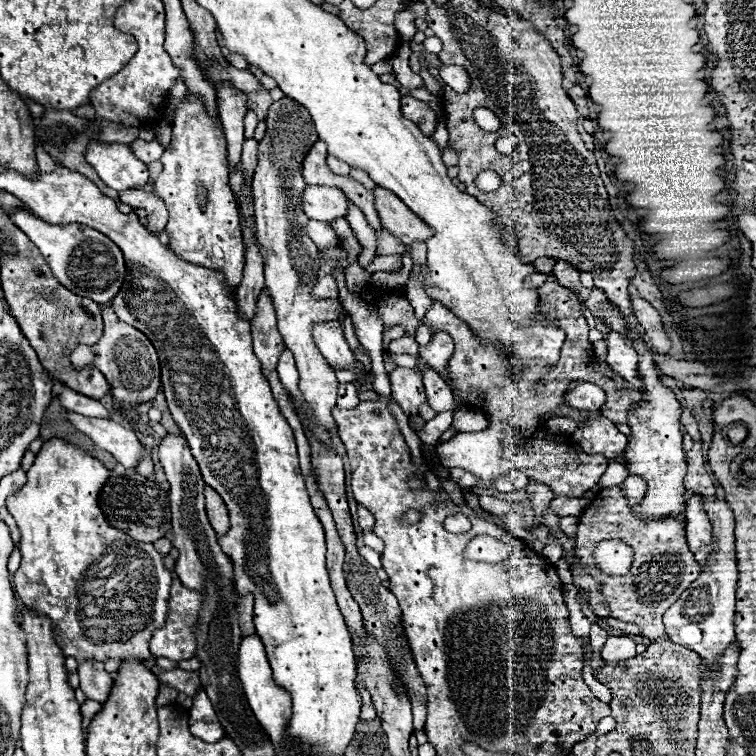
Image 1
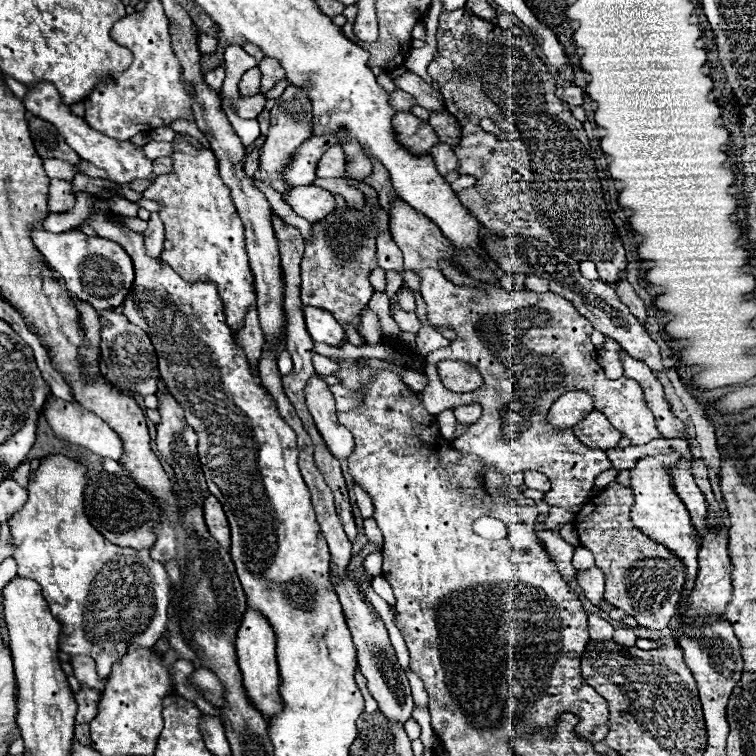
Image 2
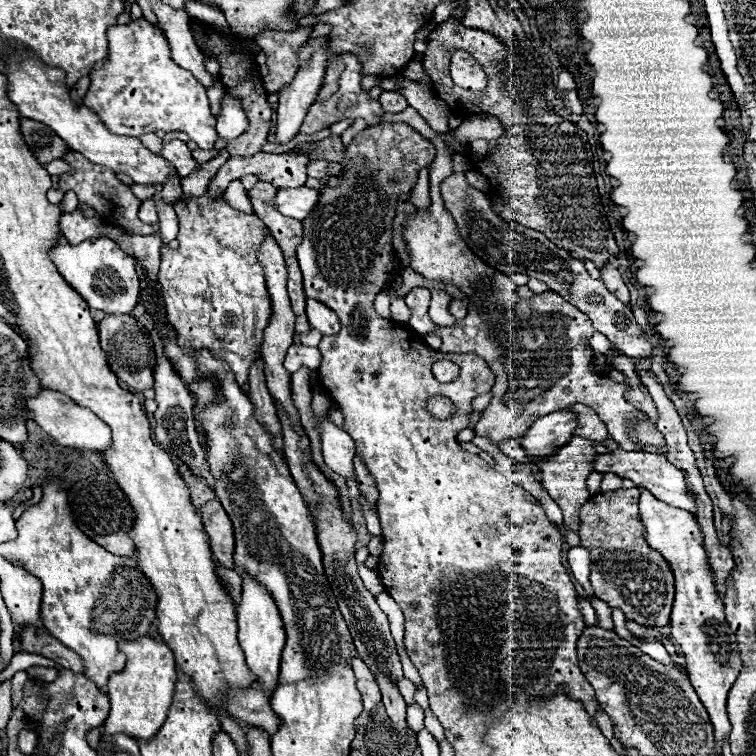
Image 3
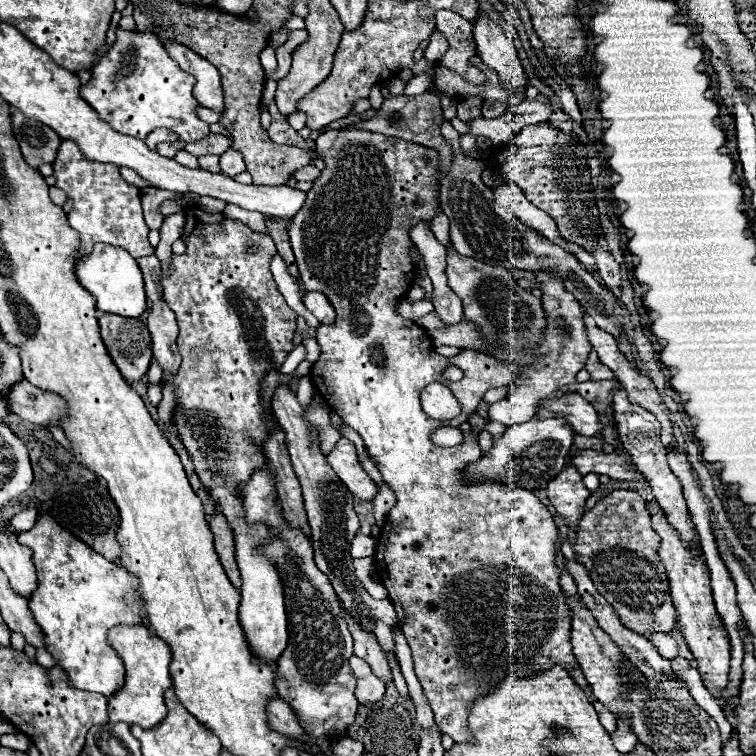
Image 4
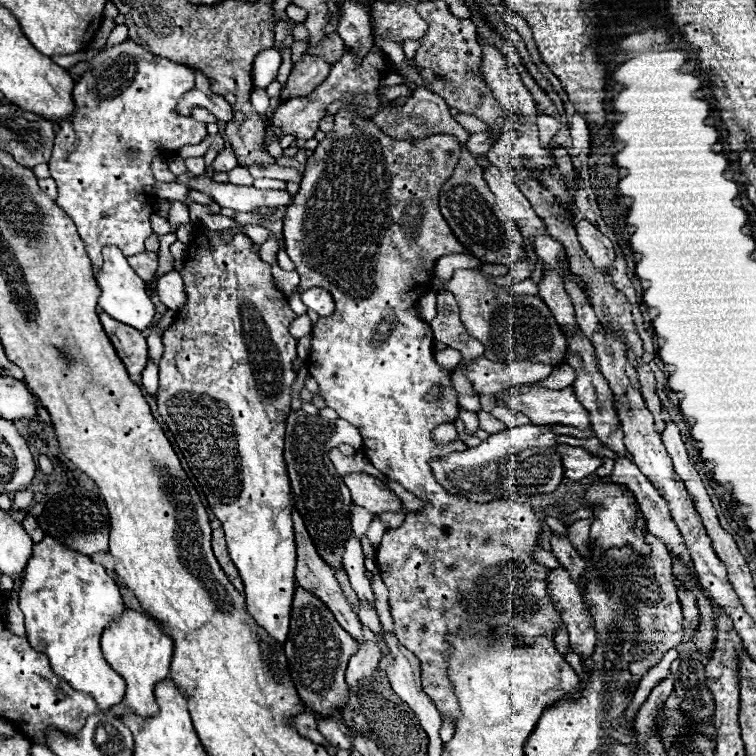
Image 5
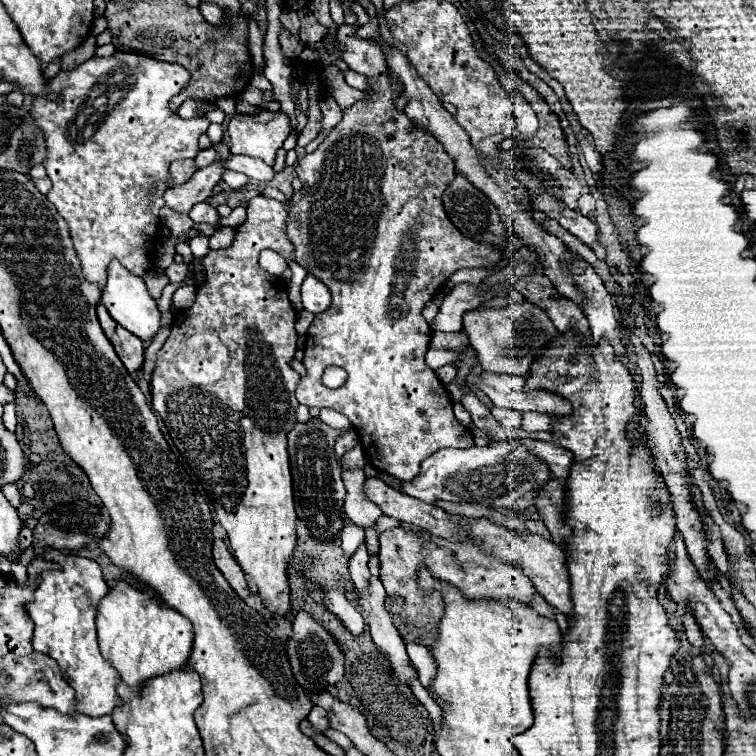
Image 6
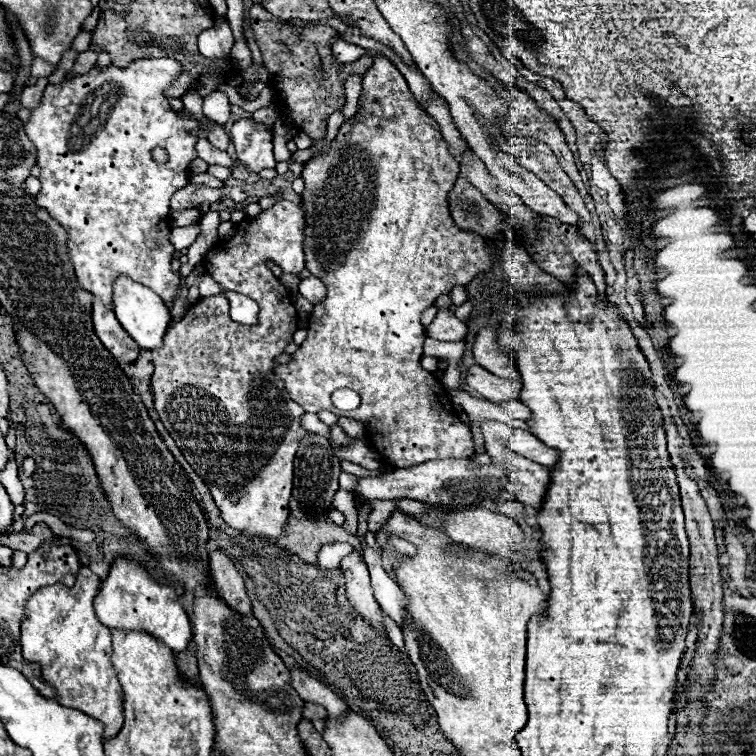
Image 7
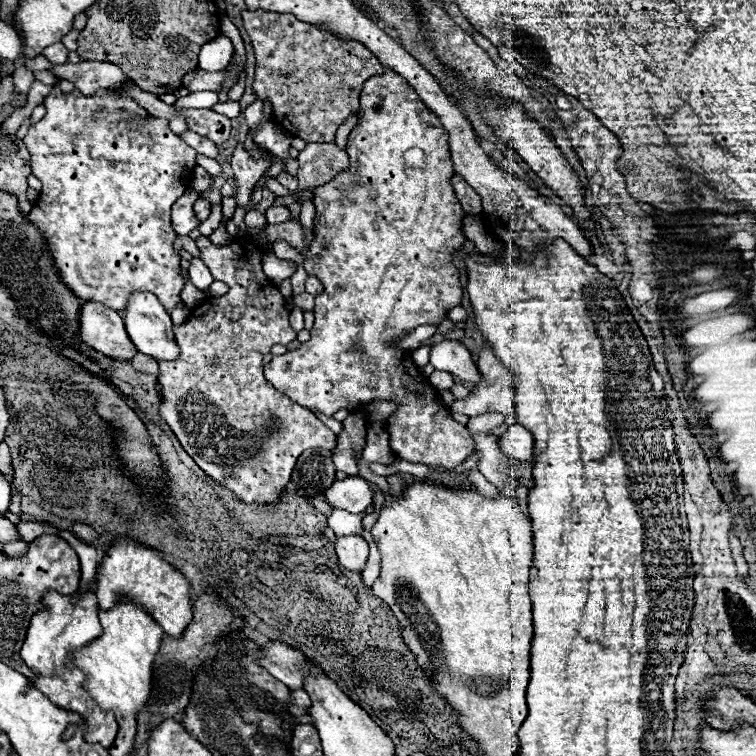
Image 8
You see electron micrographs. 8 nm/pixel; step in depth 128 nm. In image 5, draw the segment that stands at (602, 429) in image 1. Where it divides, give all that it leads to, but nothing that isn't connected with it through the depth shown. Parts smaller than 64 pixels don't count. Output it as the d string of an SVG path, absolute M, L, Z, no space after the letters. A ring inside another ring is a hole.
M534 382L528 388L518 384L508 388L506 398L500 402L526 414L534 424L558 422L576 428L590 428L590 418L586 408L576 400L572 386L562 390L552 390Z

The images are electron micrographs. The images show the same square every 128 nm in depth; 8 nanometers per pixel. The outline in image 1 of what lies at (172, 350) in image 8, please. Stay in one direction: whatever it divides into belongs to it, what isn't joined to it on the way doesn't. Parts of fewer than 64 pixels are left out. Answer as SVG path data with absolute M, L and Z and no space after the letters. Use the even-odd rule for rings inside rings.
M16 210L12 214L12 222L38 246L60 284L76 296L90 298L96 304L106 304L122 288L126 262L120 248L108 236L82 224L48 224L26 210Z

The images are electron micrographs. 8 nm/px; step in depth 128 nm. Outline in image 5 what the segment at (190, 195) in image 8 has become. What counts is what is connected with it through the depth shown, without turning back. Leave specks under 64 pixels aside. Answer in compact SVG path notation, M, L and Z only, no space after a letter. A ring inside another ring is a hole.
M224 148L224 150L218 152L216 160L214 160L212 166L206 170L206 174L212 176L212 174L216 174L216 172L230 172L230 170L236 168L236 166L238 166L238 160L236 160L234 152L232 152L230 148ZM170 200L170 224L172 228L178 228L182 224L188 224L190 216L188 216L188 208L186 204L178 202L178 200Z

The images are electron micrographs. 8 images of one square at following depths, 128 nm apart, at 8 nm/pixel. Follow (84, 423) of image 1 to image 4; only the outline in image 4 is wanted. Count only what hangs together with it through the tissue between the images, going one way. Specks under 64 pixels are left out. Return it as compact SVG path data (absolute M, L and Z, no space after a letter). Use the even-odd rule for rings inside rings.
M28 380L10 386L4 402L12 414L40 426L48 426L48 422L60 424L60 418L64 416L64 400L56 394L46 394L38 390Z

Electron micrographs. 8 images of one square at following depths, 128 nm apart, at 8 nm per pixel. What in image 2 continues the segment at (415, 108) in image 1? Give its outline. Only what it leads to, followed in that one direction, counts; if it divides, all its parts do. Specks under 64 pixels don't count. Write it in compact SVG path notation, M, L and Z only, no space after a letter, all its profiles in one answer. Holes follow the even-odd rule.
M398 112L392 124L394 124L394 134L396 134L398 144L402 144L414 156L428 154L432 146L436 146L438 142L438 136L430 128L430 124L422 122L410 112Z

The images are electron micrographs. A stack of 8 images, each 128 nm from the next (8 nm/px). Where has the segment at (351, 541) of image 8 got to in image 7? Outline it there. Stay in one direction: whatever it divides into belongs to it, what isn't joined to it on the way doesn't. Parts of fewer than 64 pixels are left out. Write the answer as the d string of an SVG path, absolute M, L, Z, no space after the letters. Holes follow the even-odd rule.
M358 550L350 552L346 558L342 558L340 562L342 570L344 570L344 578L346 578L346 594L348 600L352 602L352 606L368 620L372 622L372 626L376 630L384 630L384 622L382 622L382 614L378 610L378 604L374 600L372 594L372 586L370 586L370 574L366 568L366 562L362 558L362 554Z

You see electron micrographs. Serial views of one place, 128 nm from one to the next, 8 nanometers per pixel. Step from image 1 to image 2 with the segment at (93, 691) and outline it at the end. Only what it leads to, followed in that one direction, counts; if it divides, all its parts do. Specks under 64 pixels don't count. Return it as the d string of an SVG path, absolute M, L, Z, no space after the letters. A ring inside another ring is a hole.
M70 656L70 666L74 670L74 676L80 684L86 684L90 688L104 690L106 680L100 680L96 674L96 664L90 656Z

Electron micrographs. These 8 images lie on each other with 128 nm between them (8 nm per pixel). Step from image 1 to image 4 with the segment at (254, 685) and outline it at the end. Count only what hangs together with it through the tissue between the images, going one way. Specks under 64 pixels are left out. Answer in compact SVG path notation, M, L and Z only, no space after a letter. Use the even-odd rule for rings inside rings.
M200 206L186 208L186 226L182 232L182 240L186 242L186 252L182 256L172 256L174 270L168 278L162 280L164 298L168 306L176 312L178 320L178 350L182 356L182 364L176 374L164 372L162 382L172 382L176 386L176 410L172 422L178 430L178 438L190 454L194 470L200 482L208 488L210 500L216 504L216 510L222 512L228 520L228 526L234 534L236 562L242 574L242 602L240 602L240 624L248 636L248 644L252 652L264 662L276 662L288 644L286 630L286 606L284 606L284 590L280 588L280 574L276 564L264 556L262 548L274 538L272 528L264 526L264 522L248 524L244 518L242 498L238 492L240 482L248 482L248 478L266 466L264 442L268 440L272 426L268 410L260 400L260 378L266 372L280 372L284 358L294 350L292 334L296 330L298 314L288 308L282 294L278 292L272 274L270 260L276 252L276 246L270 236L262 236L252 232L242 222L230 220L224 214L206 214ZM256 242L260 252L248 254L248 244Z

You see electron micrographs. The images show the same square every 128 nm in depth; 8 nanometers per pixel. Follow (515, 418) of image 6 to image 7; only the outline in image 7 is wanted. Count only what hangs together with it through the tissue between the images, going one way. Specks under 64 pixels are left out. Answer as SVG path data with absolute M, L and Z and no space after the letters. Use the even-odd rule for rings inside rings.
M450 390L451 402L460 402L463 411L470 419L470 426L475 443L475 452L470 457L472 461L477 460L477 454L484 448L484 438L481 433L480 424L483 420L498 422L510 422L510 416L496 404L484 399L477 399L464 390Z

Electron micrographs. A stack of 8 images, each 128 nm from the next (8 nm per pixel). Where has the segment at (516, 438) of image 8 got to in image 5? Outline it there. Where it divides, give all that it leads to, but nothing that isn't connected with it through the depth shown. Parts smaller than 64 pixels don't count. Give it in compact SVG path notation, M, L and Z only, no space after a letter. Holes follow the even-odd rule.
M560 444L560 458L564 462L564 476L570 480L582 480L590 474L594 474L600 466L602 460L586 452L584 448Z

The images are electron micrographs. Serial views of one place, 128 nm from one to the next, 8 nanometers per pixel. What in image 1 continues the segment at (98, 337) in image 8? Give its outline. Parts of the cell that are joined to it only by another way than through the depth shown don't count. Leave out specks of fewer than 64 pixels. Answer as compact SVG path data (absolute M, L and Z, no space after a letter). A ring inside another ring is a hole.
M104 308L102 318L104 318L104 334L100 342L94 346L76 346L76 350L72 350L70 360L74 368L84 368L92 364L108 378L108 384L112 388L132 390L132 392L112 392L114 398L122 404L136 406L152 400L160 390L160 362L152 342L140 330L122 322L112 308Z

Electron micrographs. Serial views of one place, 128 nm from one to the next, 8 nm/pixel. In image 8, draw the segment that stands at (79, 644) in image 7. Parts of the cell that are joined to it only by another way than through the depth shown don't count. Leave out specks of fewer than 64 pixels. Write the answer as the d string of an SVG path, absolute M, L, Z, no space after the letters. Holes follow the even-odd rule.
M92 590L86 592L84 596L80 596L80 594L62 596L58 592L50 592L44 596L44 602L48 604L48 610L32 616L30 628L28 628L28 634L26 634L22 652L20 652L26 666L34 672L34 680L30 682L30 686L40 690L42 694L46 694L62 710L80 714L82 722L86 724L84 726L86 742L108 748L108 746L112 746L116 732L118 732L116 718L112 712L104 712L96 706L96 702L82 688L82 682L86 678L84 672L76 670L66 658L66 654L70 654L76 648L86 646L88 642L92 642L94 638L98 638L102 634L102 626L100 626L98 614L96 614L96 608L98 608L96 596Z

